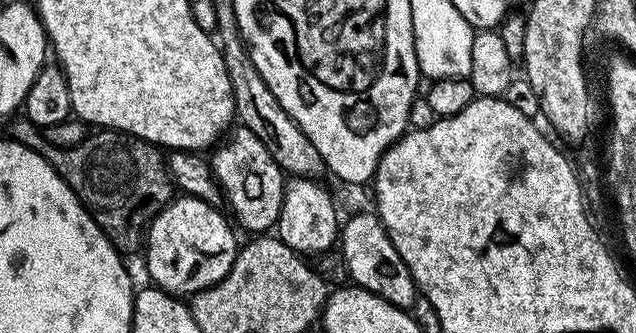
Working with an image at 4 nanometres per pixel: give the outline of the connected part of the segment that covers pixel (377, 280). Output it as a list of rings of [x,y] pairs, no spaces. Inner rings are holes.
[[[376,211],[357,212],[346,224],[344,221],[340,225],[339,249],[345,259],[349,279],[356,287],[383,298],[396,308],[412,309],[419,295],[417,283],[413,281],[411,270],[407,270],[403,258],[399,258],[399,250],[395,250]]]

